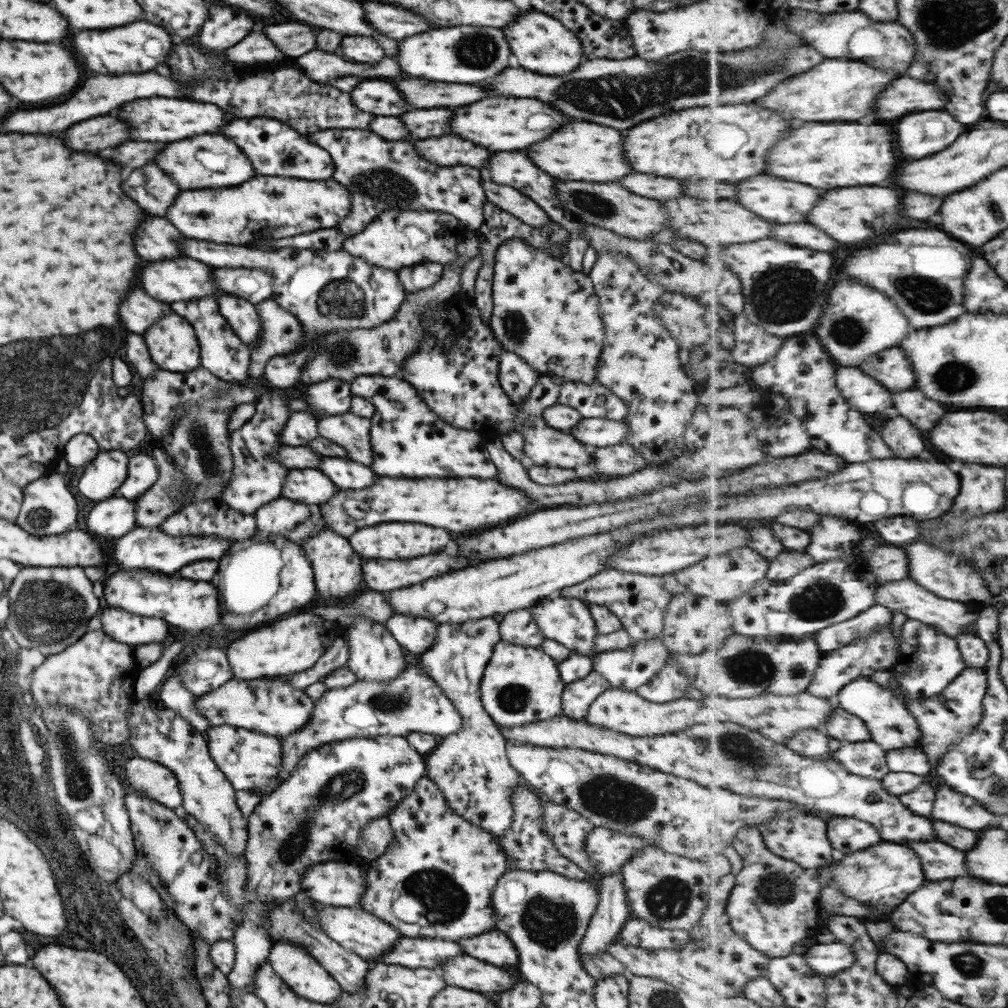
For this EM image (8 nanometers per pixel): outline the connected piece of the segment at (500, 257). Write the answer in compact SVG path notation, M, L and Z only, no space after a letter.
M511 239L497 249L491 290L494 306L490 327L502 350L514 351L530 363L540 376L556 376L567 382L585 384L595 381L598 359L604 347L604 322L593 283L586 274L572 270L568 264L555 260L522 239Z

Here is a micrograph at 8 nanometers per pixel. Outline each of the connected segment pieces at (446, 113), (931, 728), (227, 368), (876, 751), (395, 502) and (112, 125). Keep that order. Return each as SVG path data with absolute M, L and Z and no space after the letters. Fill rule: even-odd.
M430 108L430 110L412 110L398 119L404 121L408 133L414 139L430 138L430 136L452 135L448 122L454 112L450 108Z
M967 668L944 692L932 697L907 698L905 703L912 715L919 720L922 732L920 747L928 754L930 763L938 769L947 758L951 747L958 745L963 738L980 728L986 708L984 698L990 687L988 668Z
M205 297L200 301L172 303L171 310L186 318L195 330L200 343L200 364L213 376L232 384L249 378L250 347L242 342L230 323L220 314L216 297Z
M845 742L835 754L835 759L846 765L852 774L873 780L884 780L891 772L889 752L878 742Z
M464 477L450 480L380 478L366 490L336 492L328 502L319 506L328 528L344 537L354 534L364 526L374 526L378 522L418 522L436 528L446 528L450 532L466 532L488 524L500 526L512 521L510 518L516 518L520 514L524 516L526 510L532 508L532 499L516 487L500 484L496 478ZM346 500L350 502L350 512L346 508L348 504Z
M98 116L74 124L66 132L66 142L74 150L104 150L130 142L130 128L116 116Z

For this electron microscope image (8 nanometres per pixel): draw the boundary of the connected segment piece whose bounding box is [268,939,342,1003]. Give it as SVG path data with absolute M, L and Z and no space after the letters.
M280 939L271 946L268 954L268 962L274 972L284 981L299 998L306 998L309 1001L318 1003L332 1003L341 994L341 986L334 980L334 977L326 971L304 947L298 947L296 943L290 943Z

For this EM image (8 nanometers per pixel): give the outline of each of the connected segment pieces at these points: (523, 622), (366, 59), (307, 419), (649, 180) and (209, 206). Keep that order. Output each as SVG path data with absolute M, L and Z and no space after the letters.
M532 607L510 611L503 616L504 619L499 622L499 626L500 638L504 642L523 647L540 647L541 642L544 642L545 636L534 621Z
M344 36L338 52L347 61L362 64L376 64L385 57L378 42L366 36Z
M293 412L286 422L280 441L288 446L306 446L310 440L320 437L318 420L310 412Z
M630 174L628 178L622 178L620 184L626 186L628 190L634 190L636 194L654 200L670 200L684 194L682 182L662 176L650 176L650 174Z
M254 175L250 180L233 187L183 190L168 208L166 218L188 239L202 240L218 245L269 244L274 239L290 238L312 233L322 228L336 228L353 210L350 191L330 178L307 181L301 178Z

